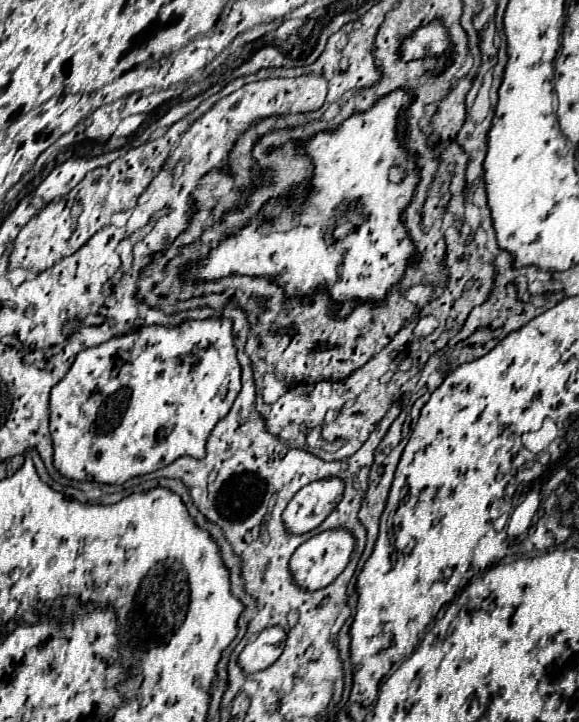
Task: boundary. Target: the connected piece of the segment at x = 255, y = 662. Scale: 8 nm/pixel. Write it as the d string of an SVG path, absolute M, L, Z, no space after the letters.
M269 627L261 631L259 637L247 643L245 649L241 651L239 655L241 671L251 675L273 665L285 647L285 639L287 639L287 633L283 627Z

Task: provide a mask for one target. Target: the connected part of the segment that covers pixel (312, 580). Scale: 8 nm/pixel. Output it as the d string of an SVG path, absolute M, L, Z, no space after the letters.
M335 529L335 531L323 531L315 537L311 537L309 541L305 541L303 545L297 547L297 551L291 555L291 561L289 561L289 569L293 573L293 579L295 583L301 587L301 589L307 589L307 591L317 591L317 589L323 589L327 587L349 563L349 557L353 553L353 547L355 547L355 539L349 531L345 529Z

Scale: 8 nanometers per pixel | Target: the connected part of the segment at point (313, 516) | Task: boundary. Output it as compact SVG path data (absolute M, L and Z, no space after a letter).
M337 477L309 483L299 489L283 511L283 527L287 533L303 535L319 527L343 497L343 481Z

